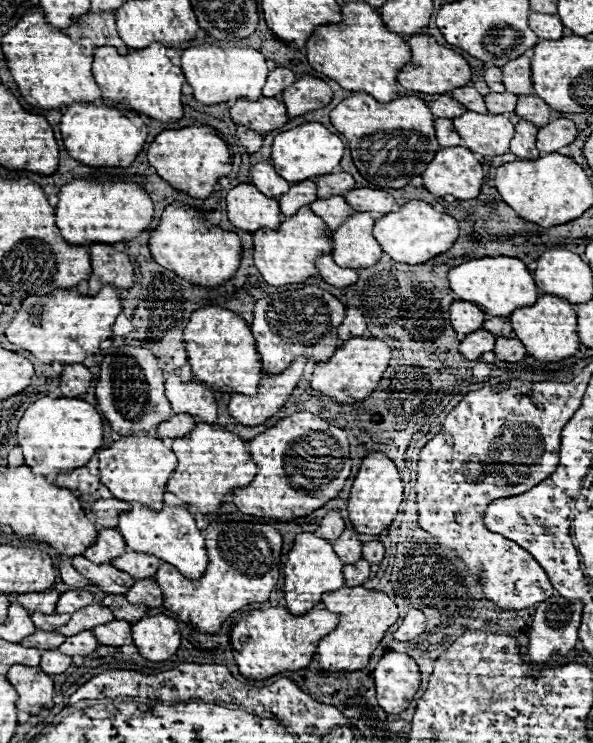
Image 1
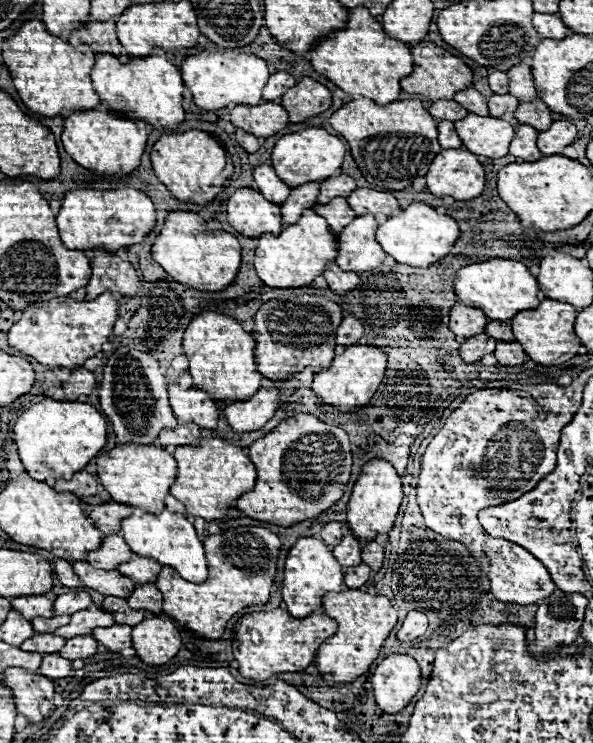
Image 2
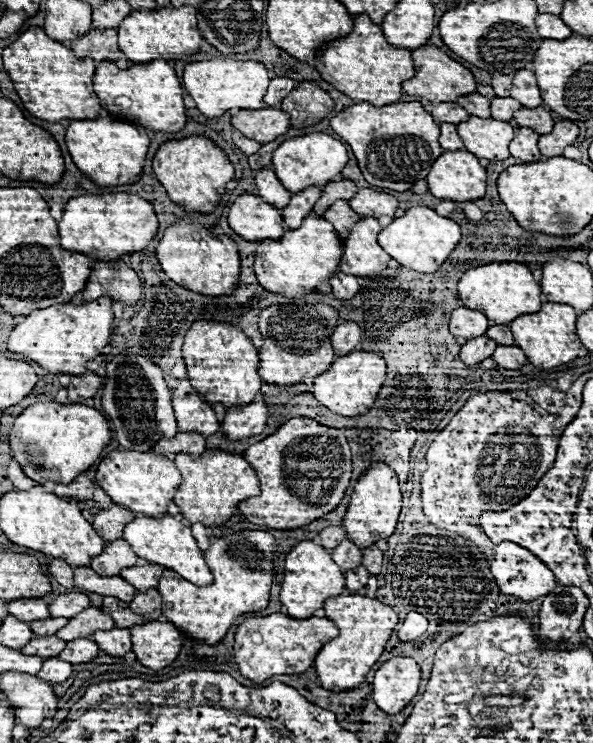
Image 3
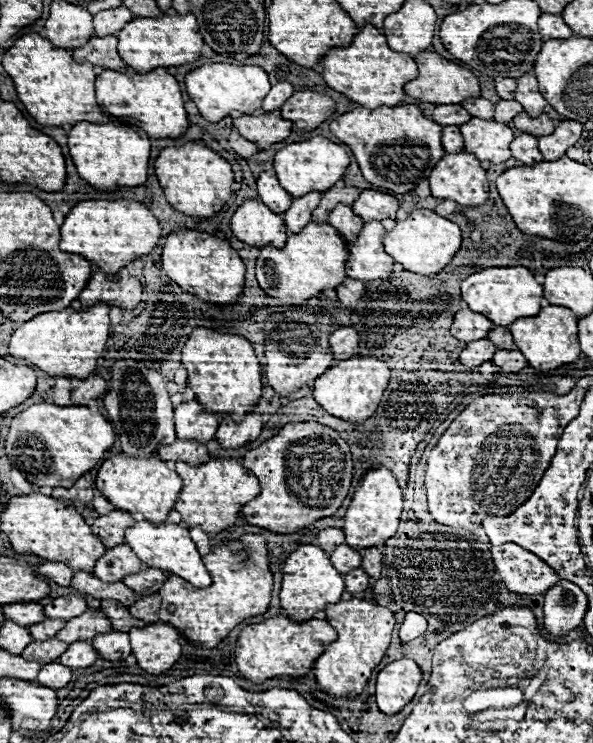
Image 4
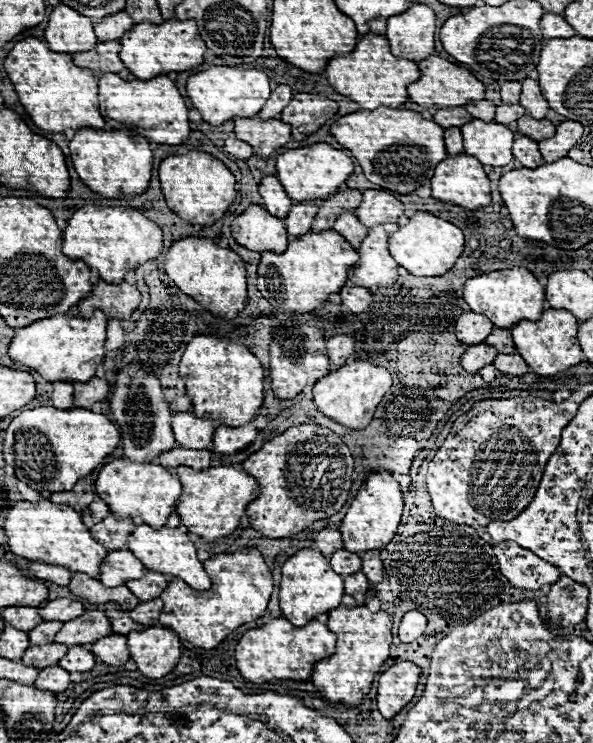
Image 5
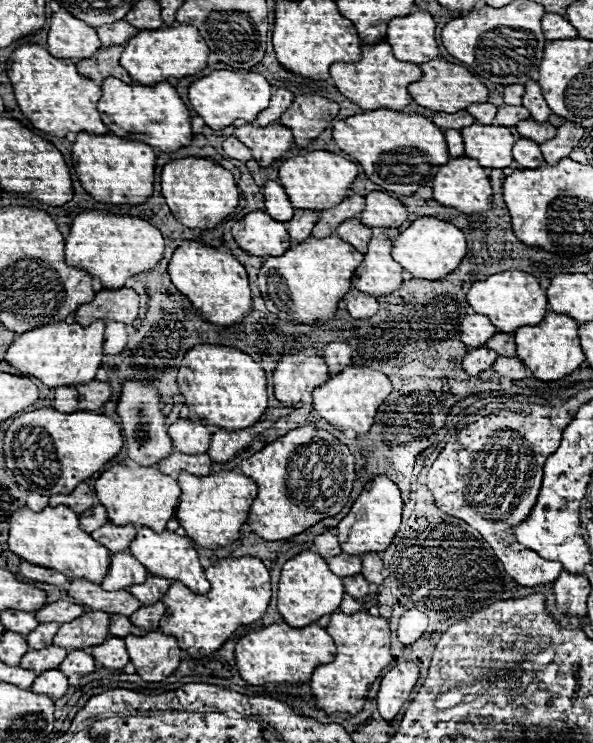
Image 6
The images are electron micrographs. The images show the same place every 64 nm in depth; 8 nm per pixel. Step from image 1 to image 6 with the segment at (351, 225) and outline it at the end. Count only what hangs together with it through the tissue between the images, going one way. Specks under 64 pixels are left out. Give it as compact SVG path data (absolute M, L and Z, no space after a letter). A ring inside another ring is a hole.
M374 234L368 242L362 264L352 276L352 286L374 298L388 296L402 284L402 266L390 256L392 240L386 234Z

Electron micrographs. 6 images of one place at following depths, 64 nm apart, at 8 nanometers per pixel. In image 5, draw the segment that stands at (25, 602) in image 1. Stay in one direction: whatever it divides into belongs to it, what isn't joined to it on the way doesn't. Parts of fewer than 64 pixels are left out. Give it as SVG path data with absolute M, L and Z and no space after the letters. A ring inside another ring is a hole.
M6 606L2 608L2 618L6 624L12 624L22 632L28 632L30 628L38 626L38 622L42 622L42 618L38 616L38 608L34 606Z

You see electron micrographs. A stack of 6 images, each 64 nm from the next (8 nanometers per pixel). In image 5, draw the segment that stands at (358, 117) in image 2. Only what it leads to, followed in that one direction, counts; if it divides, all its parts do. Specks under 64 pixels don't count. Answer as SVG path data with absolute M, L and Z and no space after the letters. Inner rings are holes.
M380 106L376 110L358 110L358 112L338 118L330 126L330 132L342 148L352 152L352 156L358 160L358 164L364 170L364 176L370 182L374 182L382 188L394 190L398 194L410 194L416 188L424 186L432 178L436 164L440 164L440 160L444 160L448 156L446 148L444 148L444 130L438 128L438 124L434 124L432 120L424 120L422 114L418 114L414 110L406 110L406 108Z

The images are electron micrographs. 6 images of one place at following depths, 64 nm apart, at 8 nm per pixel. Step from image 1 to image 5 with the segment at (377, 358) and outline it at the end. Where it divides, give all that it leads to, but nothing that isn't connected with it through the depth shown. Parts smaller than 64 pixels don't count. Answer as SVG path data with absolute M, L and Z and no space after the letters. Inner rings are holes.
M352 360L346 362L342 368L328 372L324 378L316 380L314 384L314 402L318 410L324 412L324 416L350 426L350 428L364 428L370 424L376 406L380 404L382 396L390 390L390 374L384 366L376 366L366 360Z

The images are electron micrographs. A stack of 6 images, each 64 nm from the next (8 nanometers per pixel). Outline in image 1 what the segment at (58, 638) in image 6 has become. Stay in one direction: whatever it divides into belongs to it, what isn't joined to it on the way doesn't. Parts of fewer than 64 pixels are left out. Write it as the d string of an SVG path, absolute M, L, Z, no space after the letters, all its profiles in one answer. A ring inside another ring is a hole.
M94 602L86 608L80 608L78 612L74 612L72 620L68 624L64 624L62 628L58 628L58 632L62 632L64 636L74 636L82 630L92 630L94 626L106 624L110 620L114 620L112 610L100 602Z

